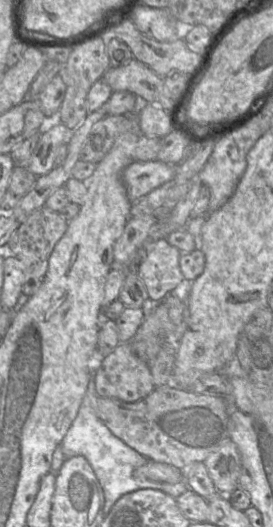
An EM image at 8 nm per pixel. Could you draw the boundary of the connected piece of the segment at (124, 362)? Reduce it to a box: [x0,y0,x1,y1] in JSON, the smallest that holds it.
[94,343,155,403]

